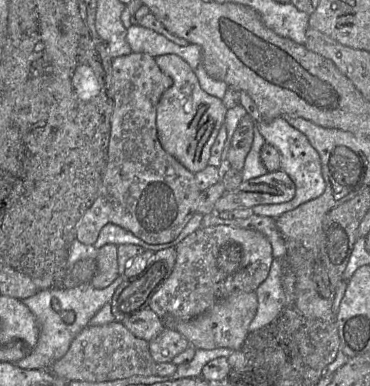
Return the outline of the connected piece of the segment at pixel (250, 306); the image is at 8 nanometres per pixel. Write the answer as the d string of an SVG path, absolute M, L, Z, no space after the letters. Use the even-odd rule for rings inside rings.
M235 292L217 302L207 312L189 320L166 320L167 328L178 331L195 349L212 350L228 348L240 350L247 335L249 325L258 308L258 297L255 292Z

